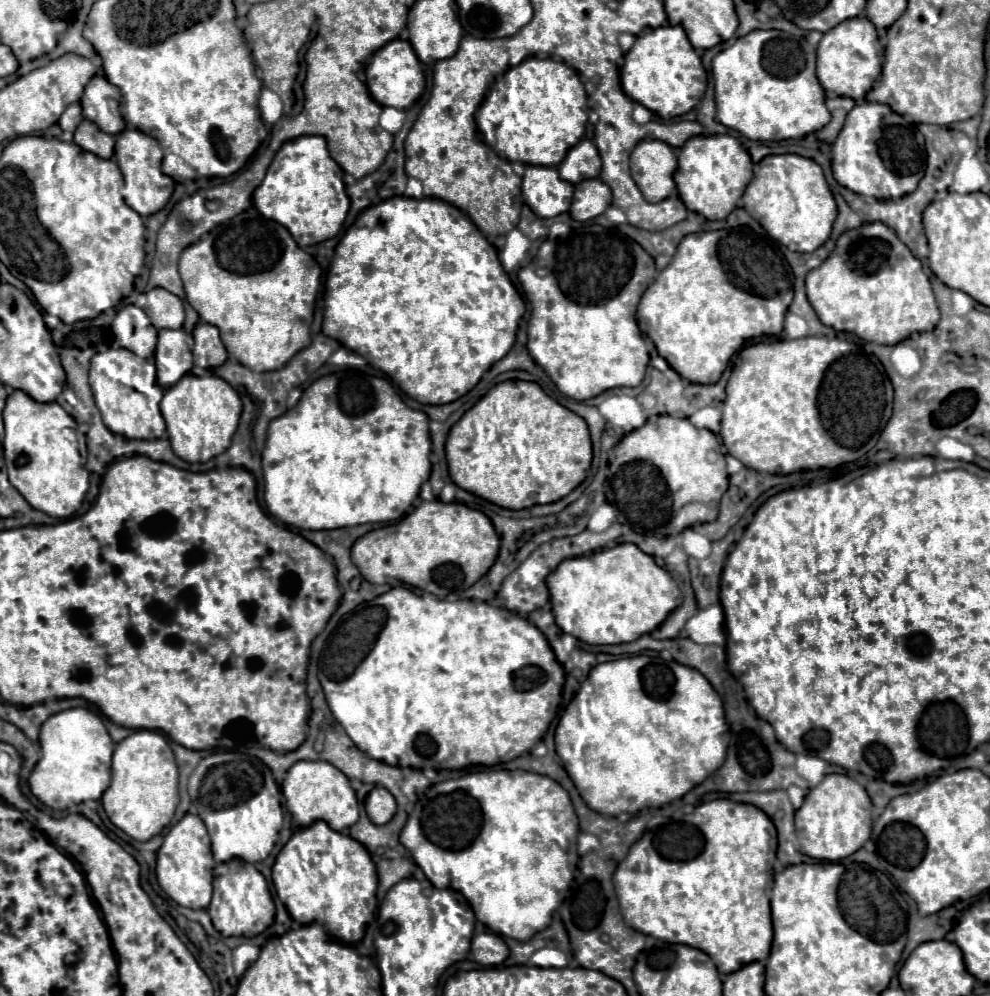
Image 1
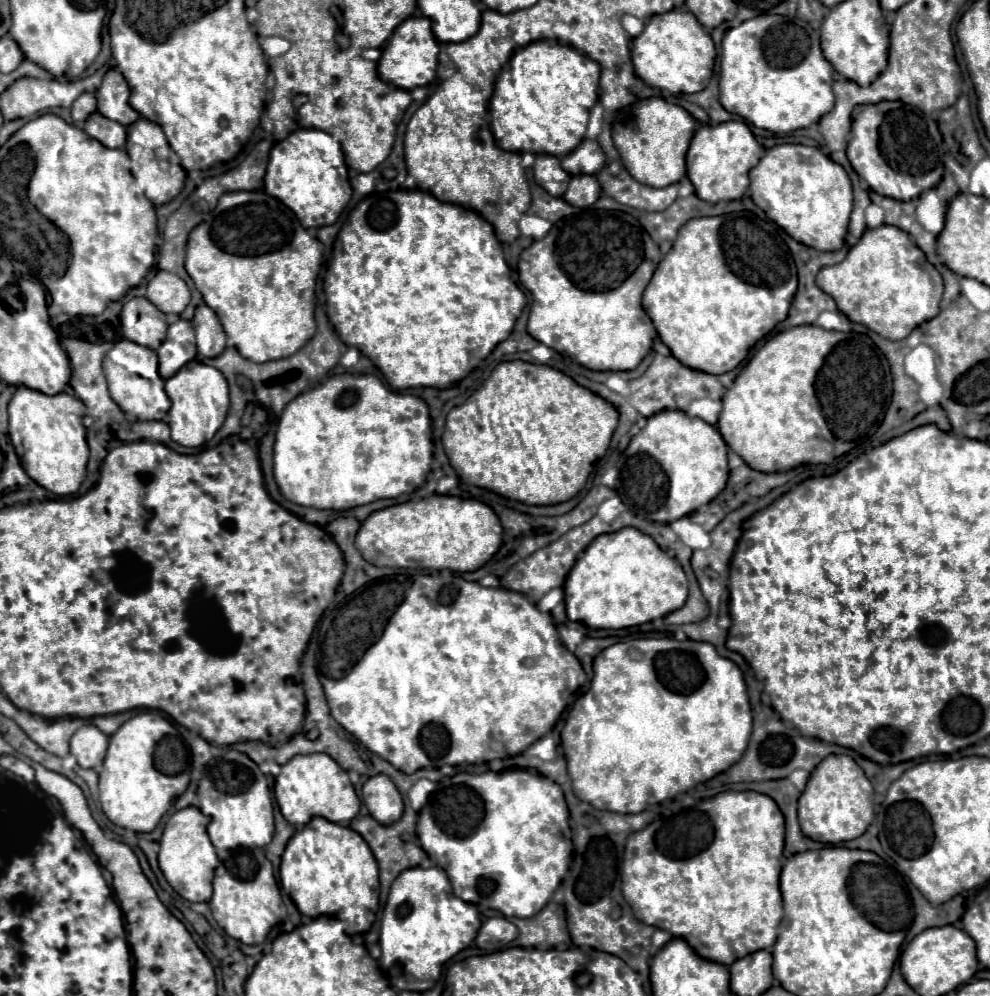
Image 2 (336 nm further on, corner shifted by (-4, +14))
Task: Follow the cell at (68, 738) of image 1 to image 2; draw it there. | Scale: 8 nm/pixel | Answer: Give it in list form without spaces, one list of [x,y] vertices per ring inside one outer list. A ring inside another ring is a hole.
[[[85,724],[71,736],[69,744],[81,768],[99,768],[105,760],[109,738],[97,726]]]

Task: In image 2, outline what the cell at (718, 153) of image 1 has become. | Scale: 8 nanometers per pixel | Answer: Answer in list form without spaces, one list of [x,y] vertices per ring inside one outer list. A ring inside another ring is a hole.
[[[723,122],[717,126],[701,126],[697,128],[691,144],[689,144],[689,152],[687,152],[687,176],[695,186],[695,194],[701,200],[707,202],[721,202],[721,200],[737,200],[743,196],[743,192],[749,188],[749,170],[761,160],[761,156],[765,154],[765,148],[761,148],[753,136],[753,132],[749,130],[749,126],[745,122]]]

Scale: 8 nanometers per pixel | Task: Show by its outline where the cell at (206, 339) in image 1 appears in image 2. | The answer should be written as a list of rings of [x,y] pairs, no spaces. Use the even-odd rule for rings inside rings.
[[[207,304],[197,306],[193,328],[197,334],[197,350],[201,356],[215,358],[225,350],[225,340],[227,340],[225,330],[215,312]]]

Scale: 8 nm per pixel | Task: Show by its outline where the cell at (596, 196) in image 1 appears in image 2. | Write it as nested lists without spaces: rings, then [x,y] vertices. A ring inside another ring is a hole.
[[[579,174],[579,176],[573,176],[569,180],[569,188],[567,188],[563,198],[571,206],[587,208],[599,198],[599,194],[601,194],[601,186],[599,186],[597,178],[591,174]]]

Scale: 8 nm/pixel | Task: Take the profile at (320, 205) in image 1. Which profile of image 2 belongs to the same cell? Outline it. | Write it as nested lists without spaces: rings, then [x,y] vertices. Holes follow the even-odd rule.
[[[299,128],[291,132],[271,150],[265,174],[265,192],[273,198],[279,198],[287,208],[291,208],[305,228],[335,224],[351,198],[341,144],[333,140],[333,136],[317,128]]]

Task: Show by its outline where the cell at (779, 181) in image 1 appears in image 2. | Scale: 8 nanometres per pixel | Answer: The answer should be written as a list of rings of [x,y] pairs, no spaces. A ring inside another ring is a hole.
[[[781,144],[765,152],[749,172],[753,202],[791,238],[815,250],[839,250],[845,244],[849,214],[853,208],[851,182],[843,166],[835,164],[819,148]]]

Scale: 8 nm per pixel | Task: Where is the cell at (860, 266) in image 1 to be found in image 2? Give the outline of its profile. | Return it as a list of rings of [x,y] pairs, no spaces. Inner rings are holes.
[[[879,226],[879,228],[867,228],[861,236],[861,240],[847,252],[845,260],[833,266],[823,266],[817,274],[817,286],[829,294],[837,308],[857,324],[865,324],[873,332],[877,332],[883,338],[889,340],[903,340],[909,336],[913,328],[919,324],[935,318],[939,314],[939,302],[943,296],[943,280],[941,274],[933,268],[931,262],[927,262],[925,254],[917,248],[917,244],[911,240],[911,236],[897,226]]]

